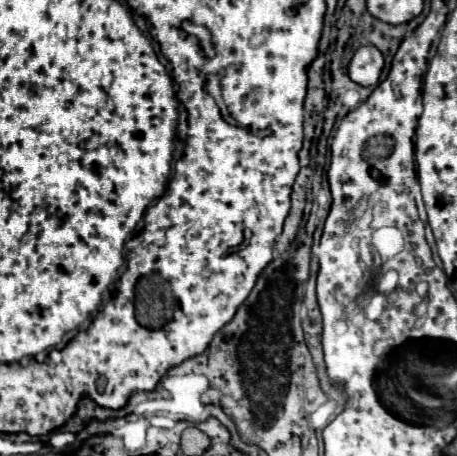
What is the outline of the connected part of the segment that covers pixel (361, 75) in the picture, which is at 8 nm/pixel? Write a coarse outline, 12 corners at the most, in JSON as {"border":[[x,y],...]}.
{"border":[[357,49],[349,77],[359,85],[377,85],[383,55]]}

